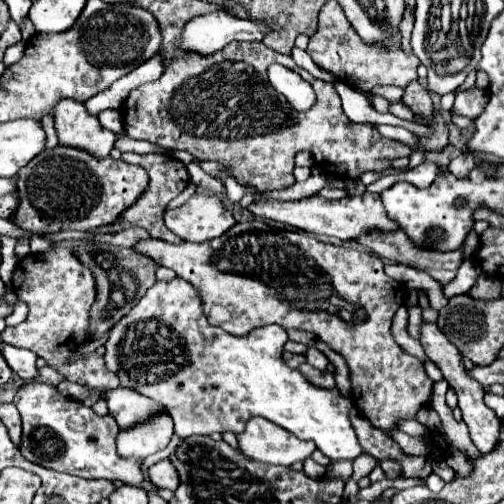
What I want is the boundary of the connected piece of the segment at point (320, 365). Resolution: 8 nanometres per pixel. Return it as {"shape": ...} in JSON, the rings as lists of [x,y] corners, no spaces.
{"shape":[[[309,348],[305,356],[307,356],[307,362],[319,370],[325,370],[327,368],[327,364],[329,364],[327,356],[325,356],[323,352],[319,352],[317,348]]]}

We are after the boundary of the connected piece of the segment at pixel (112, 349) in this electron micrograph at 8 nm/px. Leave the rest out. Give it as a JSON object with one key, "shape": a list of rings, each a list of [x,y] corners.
{"shape":[[[173,278],[167,282],[161,280],[149,288],[139,304],[135,304],[131,312],[117,322],[105,344],[105,362],[107,368],[119,376],[121,386],[133,388],[169,408],[175,420],[175,434],[179,438],[225,430],[239,434],[249,418],[263,416],[301,440],[313,440],[317,448],[333,462],[355,460],[357,456],[365,454],[349,422],[349,406],[353,406],[353,402],[343,396],[337,400],[337,388],[323,390],[319,386],[311,386],[311,382],[307,382],[299,370],[289,368],[281,358],[285,342],[287,332],[277,324],[257,328],[243,338],[211,326],[203,314],[199,292],[187,280]]]}

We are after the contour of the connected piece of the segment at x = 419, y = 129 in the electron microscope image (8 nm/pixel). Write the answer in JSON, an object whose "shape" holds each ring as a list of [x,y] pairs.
{"shape":[[[335,80],[333,82],[337,94],[341,96],[343,100],[343,110],[345,114],[353,120],[353,122],[371,122],[371,124],[393,124],[393,126],[403,126],[411,132],[417,132],[417,134],[425,134],[427,128],[425,126],[417,126],[417,124],[411,124],[411,122],[403,122],[399,118],[395,118],[393,114],[379,114],[371,108],[371,104],[367,102],[367,96],[351,86],[347,86],[345,82],[339,82]]]}

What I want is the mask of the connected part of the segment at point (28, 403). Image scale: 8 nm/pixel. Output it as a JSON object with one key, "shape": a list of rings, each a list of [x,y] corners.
{"shape":[[[41,382],[23,384],[17,390],[13,404],[17,406],[23,420],[19,450],[29,462],[81,478],[105,478],[111,482],[143,488],[145,492],[157,490],[157,486],[153,482],[147,482],[143,476],[143,458],[119,458],[115,450],[119,426],[111,414],[99,416],[95,410],[83,406],[81,402],[65,398],[57,388]]]}

